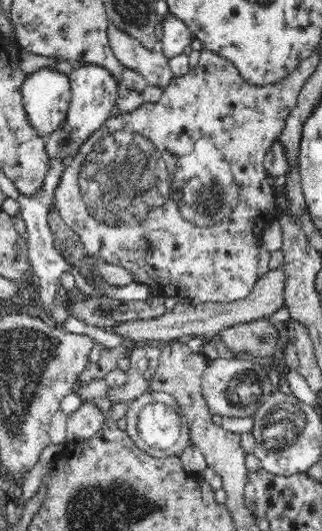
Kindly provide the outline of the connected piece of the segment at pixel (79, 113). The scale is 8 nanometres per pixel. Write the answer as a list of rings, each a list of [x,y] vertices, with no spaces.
[[[83,64],[67,77],[72,93],[68,116],[60,129],[54,130],[54,133],[45,138],[48,158],[60,158],[66,163],[79,151],[80,145],[110,117],[112,108],[116,106],[119,90],[118,80],[107,67],[101,64]]]

